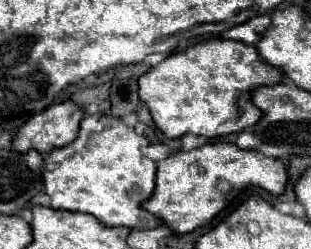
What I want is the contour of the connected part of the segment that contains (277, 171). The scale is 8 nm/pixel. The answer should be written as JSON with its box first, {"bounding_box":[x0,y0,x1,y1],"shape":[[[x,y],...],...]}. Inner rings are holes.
{"bounding_box":[144,141,290,233],"shape":[[[224,141],[206,143],[192,151],[178,151],[158,163],[156,187],[152,197],[144,203],[144,209],[160,217],[174,233],[190,233],[196,227],[208,225],[248,187],[260,187],[270,195],[282,195],[290,179],[284,161]]]}

